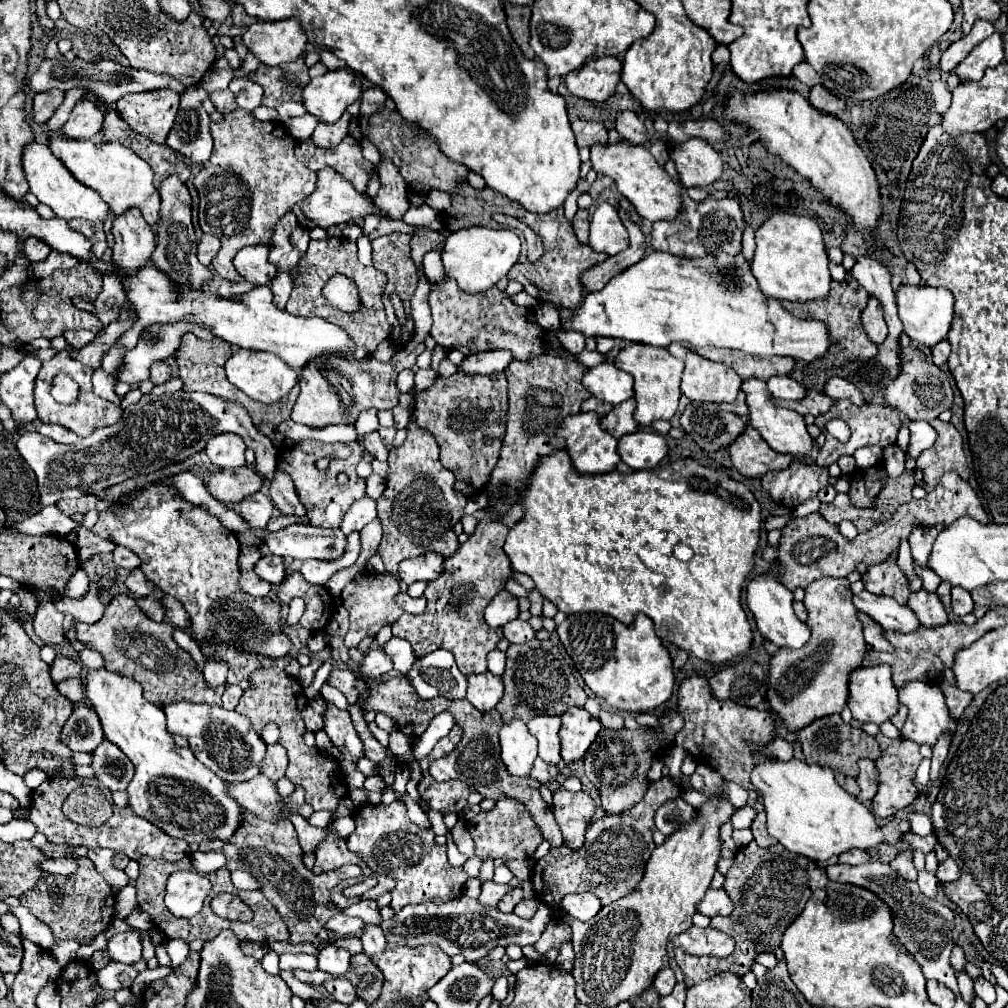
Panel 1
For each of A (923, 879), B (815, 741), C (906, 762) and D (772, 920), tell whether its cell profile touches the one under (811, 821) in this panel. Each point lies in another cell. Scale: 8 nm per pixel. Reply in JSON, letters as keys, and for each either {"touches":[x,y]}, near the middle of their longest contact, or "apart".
{"A":"apart","B":{"touches":[818,764]},"C":{"touches":[874,815]},"D":{"touches":[795,853]}}

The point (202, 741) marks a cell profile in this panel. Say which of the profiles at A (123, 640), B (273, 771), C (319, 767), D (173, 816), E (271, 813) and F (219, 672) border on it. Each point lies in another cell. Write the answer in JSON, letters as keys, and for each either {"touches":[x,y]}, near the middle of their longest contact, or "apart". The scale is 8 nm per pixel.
{"A":{"touches":[192,702]},"B":{"touches":[262,760]},"C":{"touches":[247,718]},"D":{"touches":[206,766]},"E":{"touches":[244,780]},"F":"apart"}

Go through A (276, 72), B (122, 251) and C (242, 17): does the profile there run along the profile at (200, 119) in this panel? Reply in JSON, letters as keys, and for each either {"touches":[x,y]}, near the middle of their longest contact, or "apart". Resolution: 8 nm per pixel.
{"A":"apart","B":"apart","C":"apart"}

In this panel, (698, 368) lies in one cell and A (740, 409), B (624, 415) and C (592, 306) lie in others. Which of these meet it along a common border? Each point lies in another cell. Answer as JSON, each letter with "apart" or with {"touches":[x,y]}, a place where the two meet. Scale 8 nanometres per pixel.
{"A":{"touches":[732,400]},"B":"apart","C":{"touches":[683,343]}}

